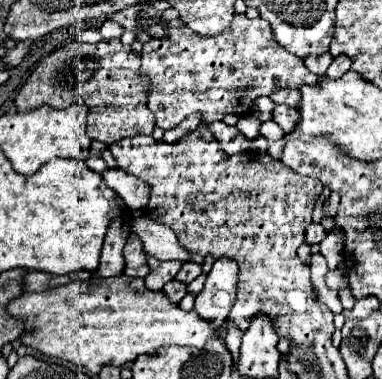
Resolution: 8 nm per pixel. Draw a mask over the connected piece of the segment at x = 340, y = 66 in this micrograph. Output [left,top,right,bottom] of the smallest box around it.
[326,56,350,78]

